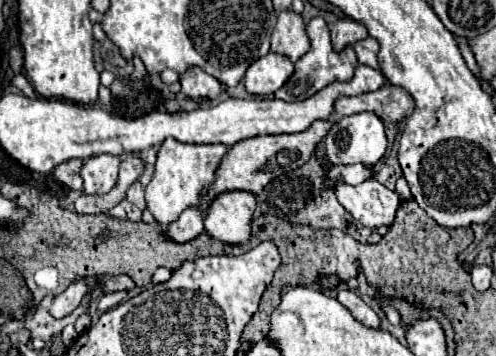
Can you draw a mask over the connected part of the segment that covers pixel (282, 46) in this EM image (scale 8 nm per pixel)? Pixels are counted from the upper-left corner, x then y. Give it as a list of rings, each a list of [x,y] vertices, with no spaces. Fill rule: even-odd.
[[[286,10],[278,14],[276,28],[272,32],[272,50],[276,54],[288,56],[296,62],[310,50],[310,40],[306,36],[306,24],[300,14],[294,10]]]

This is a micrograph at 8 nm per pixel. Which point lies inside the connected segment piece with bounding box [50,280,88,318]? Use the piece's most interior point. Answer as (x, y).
(64, 303)

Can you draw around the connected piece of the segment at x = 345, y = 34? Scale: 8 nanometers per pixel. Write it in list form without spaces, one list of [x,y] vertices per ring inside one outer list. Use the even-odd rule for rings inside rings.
[[[340,18],[332,24],[332,44],[334,50],[342,50],[346,46],[354,46],[358,40],[364,40],[368,36],[362,22],[352,18]]]

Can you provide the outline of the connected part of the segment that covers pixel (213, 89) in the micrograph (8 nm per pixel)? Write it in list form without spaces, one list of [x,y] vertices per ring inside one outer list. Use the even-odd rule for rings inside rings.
[[[188,68],[184,74],[180,74],[180,84],[182,84],[182,94],[192,100],[200,98],[214,100],[222,92],[220,80],[202,72],[202,68]]]

